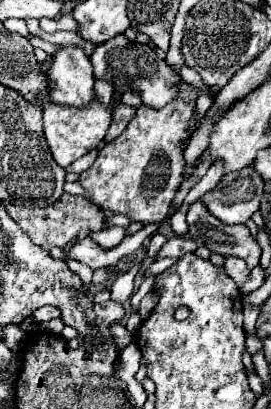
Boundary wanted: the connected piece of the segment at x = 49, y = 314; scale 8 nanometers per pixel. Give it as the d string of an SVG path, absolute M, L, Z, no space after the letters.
M41 307L33 313L33 321L35 323L45 323L45 321L51 321L51 319L57 319L61 313L55 309L55 307Z

